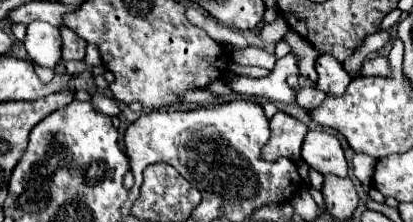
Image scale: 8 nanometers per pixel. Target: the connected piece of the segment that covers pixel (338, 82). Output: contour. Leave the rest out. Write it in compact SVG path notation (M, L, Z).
M319 55L317 73L319 73L317 89L321 89L325 95L335 95L335 97L343 95L343 91L347 89L349 81L351 81L351 77L343 69L343 65L335 63L335 59L331 55Z

